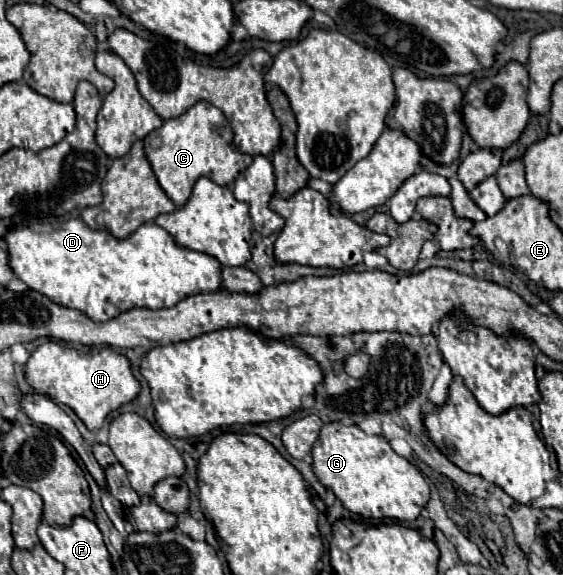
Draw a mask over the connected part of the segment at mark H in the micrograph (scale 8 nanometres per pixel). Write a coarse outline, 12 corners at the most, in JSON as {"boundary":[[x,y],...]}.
{"boundary":[[41,344],[27,384],[99,430],[141,386],[111,348]]}

